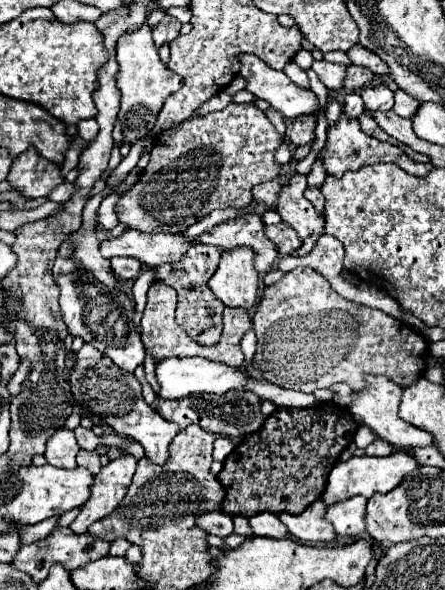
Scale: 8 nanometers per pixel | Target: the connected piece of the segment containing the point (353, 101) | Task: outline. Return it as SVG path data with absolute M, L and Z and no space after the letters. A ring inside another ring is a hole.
M356 93L346 95L346 101L344 101L344 115L346 115L348 119L356 119L356 117L360 117L362 113L364 113L364 103L362 103L360 95L356 95Z

